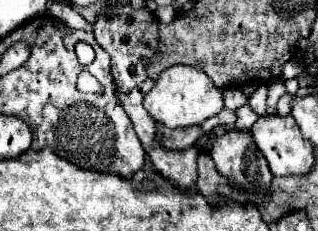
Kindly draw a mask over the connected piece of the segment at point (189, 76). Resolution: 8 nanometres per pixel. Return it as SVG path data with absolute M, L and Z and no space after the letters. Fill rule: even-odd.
M174 65L160 73L154 87L144 95L144 107L152 119L168 127L190 127L200 125L208 117L214 117L222 111L222 91L212 85L212 79L194 67Z

